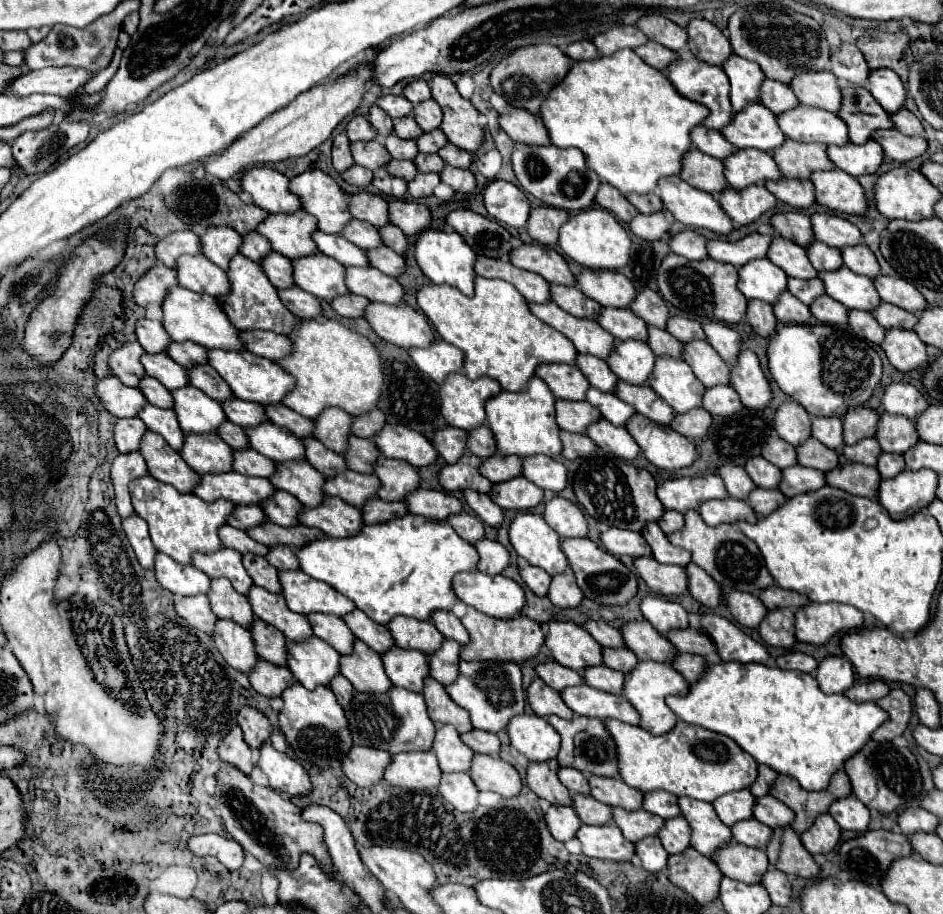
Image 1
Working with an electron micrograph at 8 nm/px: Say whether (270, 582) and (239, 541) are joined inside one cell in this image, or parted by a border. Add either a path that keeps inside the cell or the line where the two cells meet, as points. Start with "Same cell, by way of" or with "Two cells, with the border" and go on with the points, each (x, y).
Two cells, with the border (242, 555), (252, 552), (257, 554), (257, 556), (265, 557)

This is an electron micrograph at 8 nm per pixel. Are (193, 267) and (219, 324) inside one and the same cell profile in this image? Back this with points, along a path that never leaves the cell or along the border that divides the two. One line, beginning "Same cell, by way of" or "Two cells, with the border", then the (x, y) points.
Two cells, with the border (178, 283), (181, 286), (183, 286), (183, 288), (188, 288), (193, 292), (197, 292), (197, 294), (214, 296), (217, 298)

